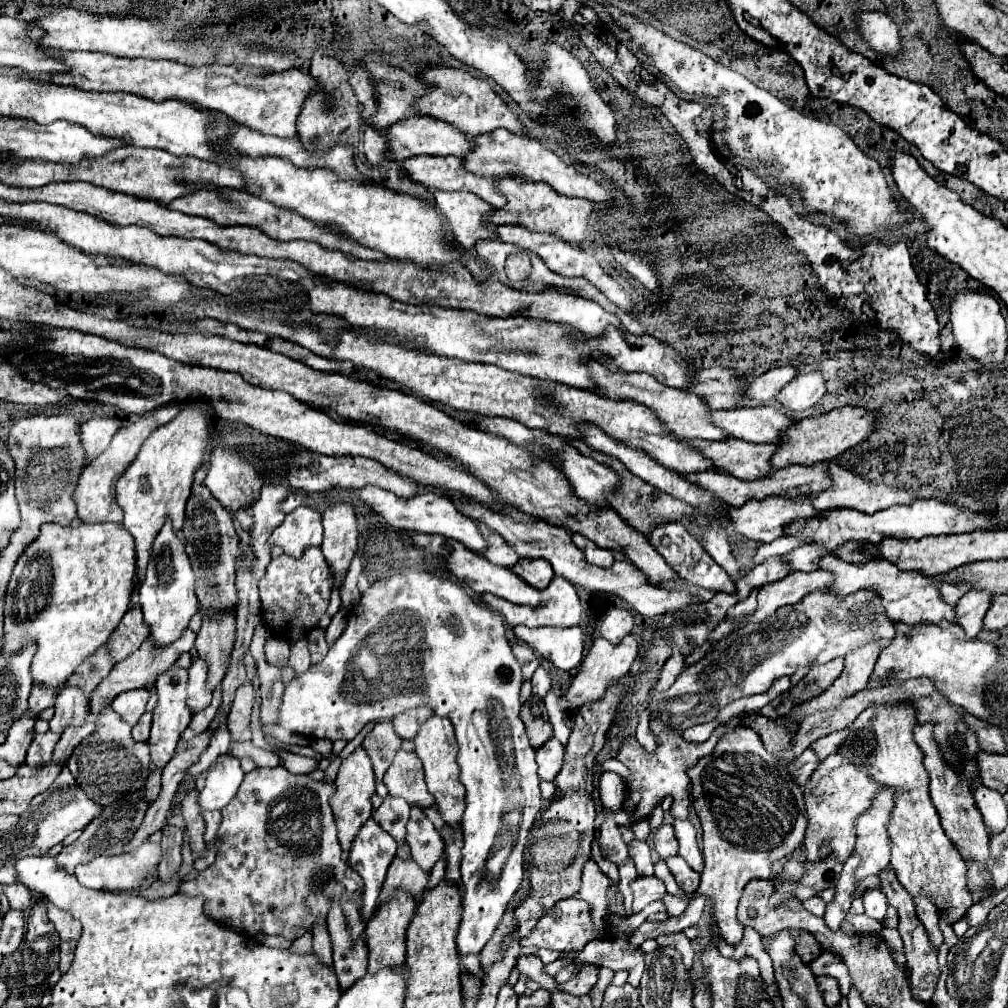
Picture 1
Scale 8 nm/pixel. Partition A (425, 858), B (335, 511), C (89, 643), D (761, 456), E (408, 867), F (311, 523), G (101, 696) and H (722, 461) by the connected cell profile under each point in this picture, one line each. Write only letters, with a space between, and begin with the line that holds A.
A
B
C
D H
E
F
G

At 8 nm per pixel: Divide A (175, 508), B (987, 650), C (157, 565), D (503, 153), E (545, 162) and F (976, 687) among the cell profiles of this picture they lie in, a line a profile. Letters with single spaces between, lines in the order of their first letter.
A
B F
C
D E

